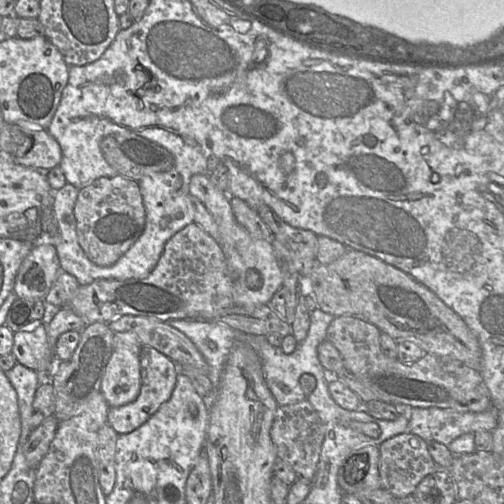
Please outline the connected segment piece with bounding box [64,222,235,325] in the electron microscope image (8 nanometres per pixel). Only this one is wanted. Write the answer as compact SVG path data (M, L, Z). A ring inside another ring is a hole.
M192 222L167 241L159 261L147 277L95 280L89 285L80 286L68 306L64 307L71 308L86 325L108 323L122 315L153 317L163 322L200 319L235 306L232 290L229 267L220 245Z

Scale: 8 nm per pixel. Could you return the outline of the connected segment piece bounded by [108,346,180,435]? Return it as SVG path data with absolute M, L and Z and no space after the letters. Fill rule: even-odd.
M142 346L140 352L141 389L138 397L128 404L110 407L108 423L119 434L128 434L143 425L159 408L169 400L179 374L178 365L169 357L151 346Z

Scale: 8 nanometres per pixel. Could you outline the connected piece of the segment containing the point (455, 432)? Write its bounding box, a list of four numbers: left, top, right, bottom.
[407,407,497,446]

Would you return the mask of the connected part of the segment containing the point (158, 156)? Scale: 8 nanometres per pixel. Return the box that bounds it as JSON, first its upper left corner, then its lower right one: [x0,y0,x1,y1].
[100,134,174,182]

